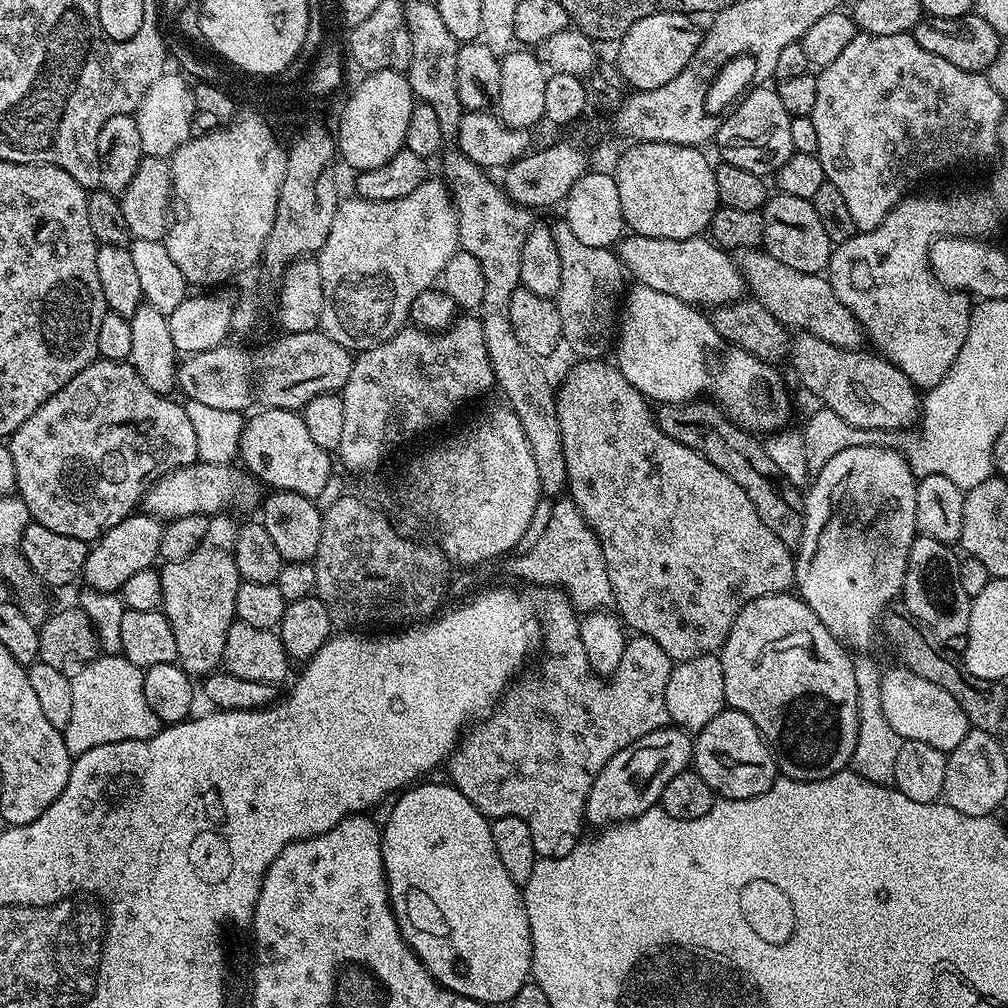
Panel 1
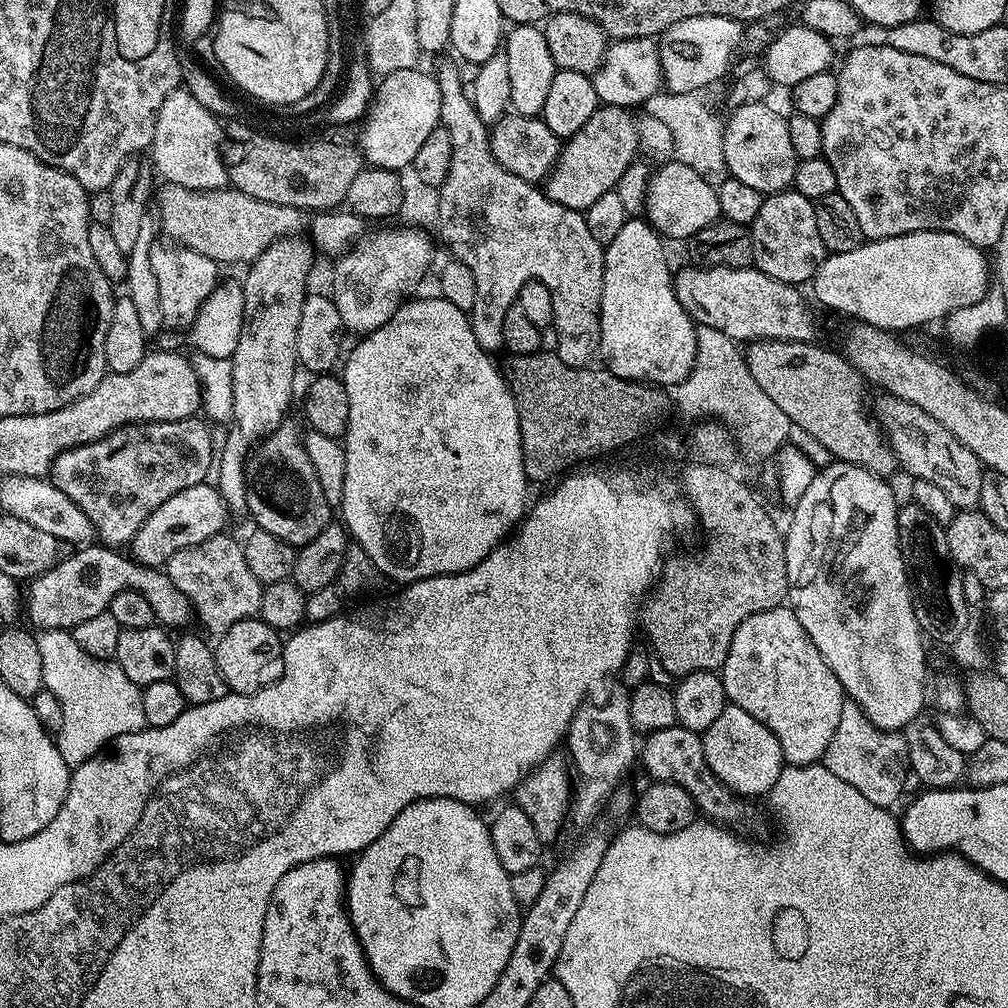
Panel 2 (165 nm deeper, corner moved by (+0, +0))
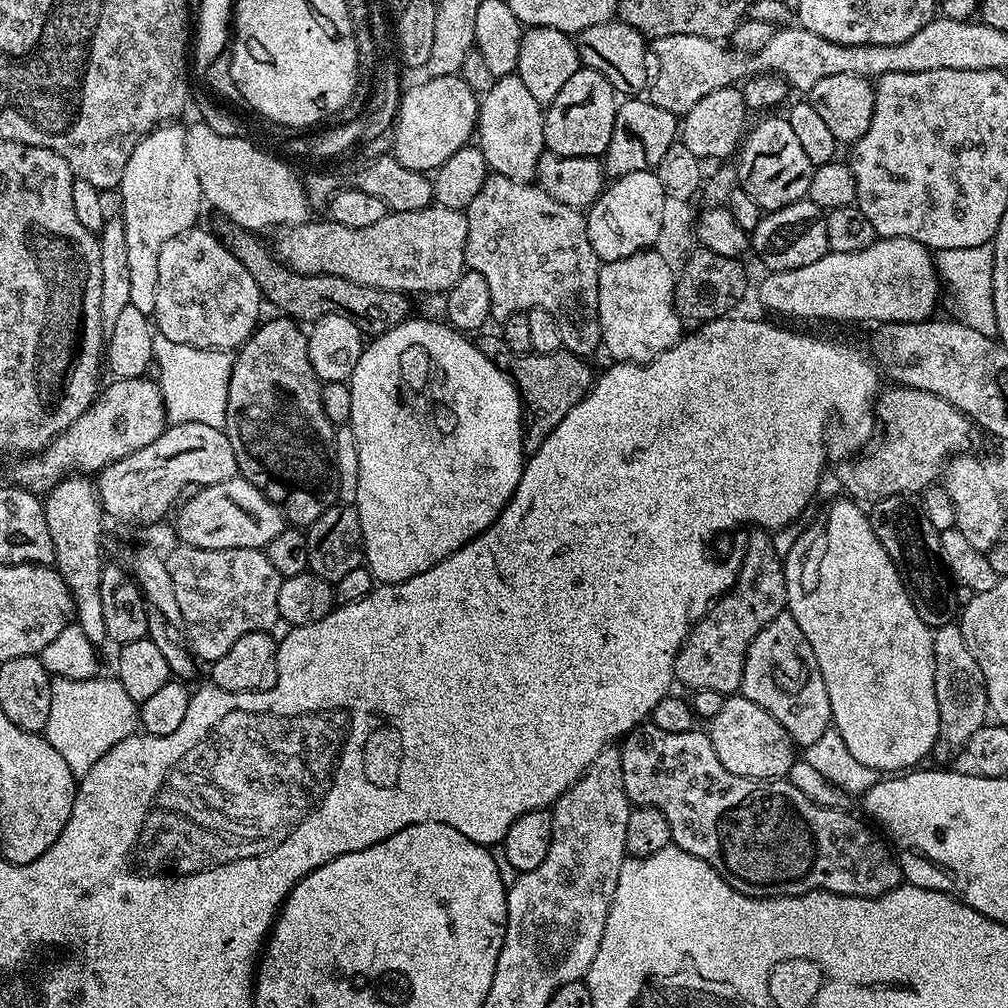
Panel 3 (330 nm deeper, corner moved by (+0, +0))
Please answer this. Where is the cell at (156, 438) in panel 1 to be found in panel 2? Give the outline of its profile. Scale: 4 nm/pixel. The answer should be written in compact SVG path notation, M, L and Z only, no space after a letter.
M200 418L157 424L127 424L95 440L93 444L83 444L58 454L52 463L50 479L58 490L62 490L62 494L66 494L66 498L70 498L70 502L74 502L74 506L78 506L78 510L82 510L82 514L86 514L92 523L93 533L105 545L131 545L142 522L146 522L150 513L158 510L166 498L174 498L178 490L186 490L209 479L214 468L214 444L212 448L212 436L207 426Z

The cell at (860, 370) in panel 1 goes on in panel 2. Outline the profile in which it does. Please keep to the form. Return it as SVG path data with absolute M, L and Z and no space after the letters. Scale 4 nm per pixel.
M880 394L877 397L876 404L874 400L874 416L882 425L884 439L892 447L897 465L901 469L905 468L910 474L909 477L934 482L934 486L938 486L946 493L946 498L950 498L950 502L957 510L975 509L980 503L979 495L986 471L978 457L970 450L966 450L966 446L962 446L962 442L958 442L958 438L954 438L954 434L950 434L950 430L946 430L946 426L942 426L942 422L934 422L934 418L930 418L930 414L926 414L926 410L913 406L910 402L902 402L902 398L897 396Z

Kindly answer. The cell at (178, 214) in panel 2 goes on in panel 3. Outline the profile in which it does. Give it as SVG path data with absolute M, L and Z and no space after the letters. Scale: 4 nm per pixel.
M429 206L417 212L389 211L371 226L342 226L331 218L324 220L309 219L306 224L285 226L275 233L274 251L289 268L302 274L334 274L362 286L374 286L391 292L440 292L447 294L454 282L462 278L466 271L464 255L466 254L466 236L468 218L461 210L450 210L439 206Z

